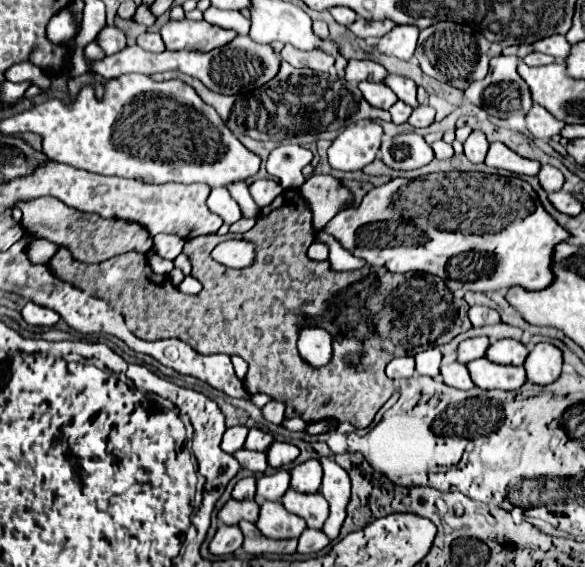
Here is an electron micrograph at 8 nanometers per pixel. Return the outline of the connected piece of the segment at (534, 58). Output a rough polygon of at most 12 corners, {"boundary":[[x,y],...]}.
{"boundary":[[532,51],[522,61],[528,65],[548,65],[554,57]]}

